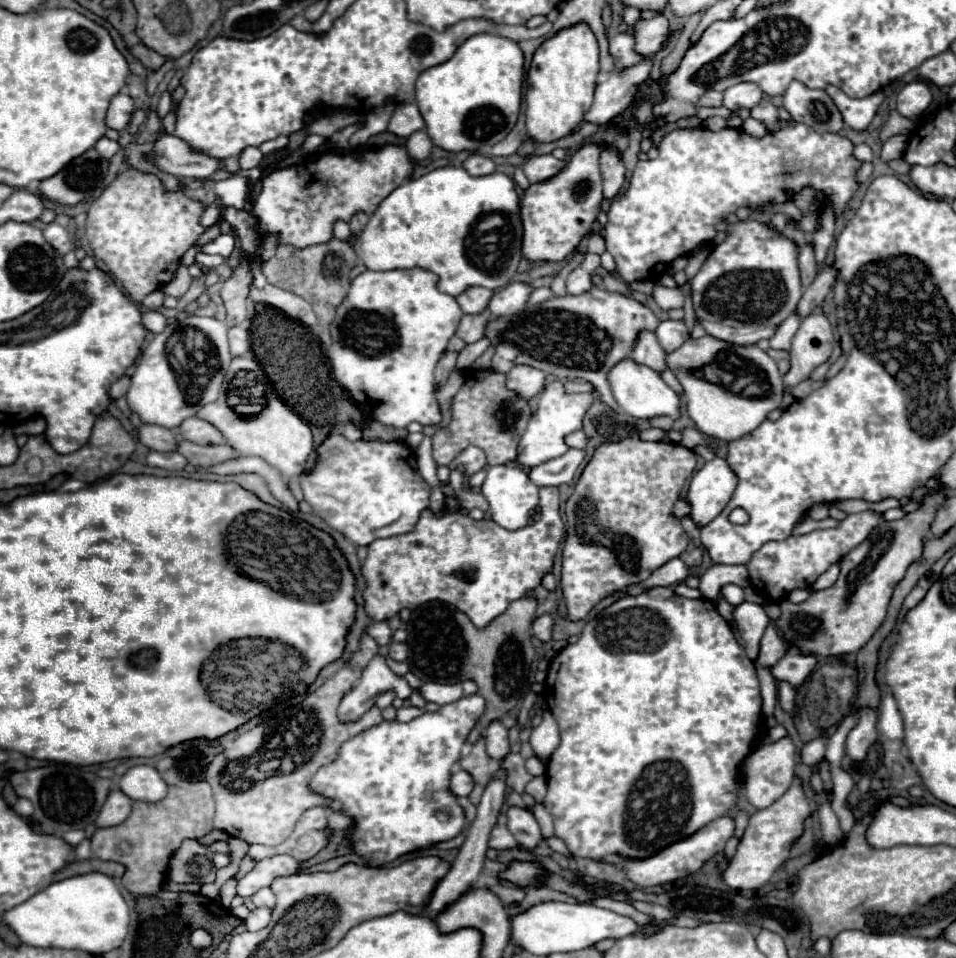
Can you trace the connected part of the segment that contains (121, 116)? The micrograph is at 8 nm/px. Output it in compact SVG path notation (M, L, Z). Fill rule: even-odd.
M117 93L111 99L111 105L109 105L109 111L107 111L107 117L105 117L107 127L123 131L127 127L129 119L131 119L133 109L135 109L133 107L133 99L127 93Z

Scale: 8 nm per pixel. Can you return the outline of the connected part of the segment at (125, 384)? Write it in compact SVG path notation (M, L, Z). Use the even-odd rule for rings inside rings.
M123 375L123 377L119 377L113 385L111 385L111 389L109 389L109 395L111 395L111 399L119 399L119 397L123 397L125 393L127 393L127 389L129 389L129 377L127 375Z

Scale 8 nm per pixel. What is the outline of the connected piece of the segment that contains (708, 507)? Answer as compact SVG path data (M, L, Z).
M721 457L707 461L691 479L687 499L691 503L693 521L703 527L715 519L737 487L737 475Z

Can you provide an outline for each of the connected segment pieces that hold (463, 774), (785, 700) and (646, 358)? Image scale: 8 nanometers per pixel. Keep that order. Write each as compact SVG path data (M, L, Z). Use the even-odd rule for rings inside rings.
M457 771L453 777L451 777L451 791L459 797L467 797L471 791L473 791L473 777L467 773L467 771Z
M785 681L779 683L779 703L781 703L783 711L787 711L787 713L791 713L795 709L795 689Z
M641 331L637 341L635 341L635 347L631 349L631 353L627 357L633 359L635 363L651 367L653 371L665 371L667 369L665 367L665 351L661 349L653 331Z

